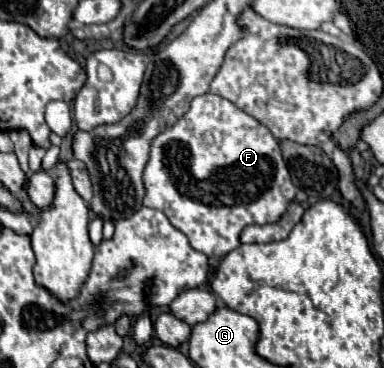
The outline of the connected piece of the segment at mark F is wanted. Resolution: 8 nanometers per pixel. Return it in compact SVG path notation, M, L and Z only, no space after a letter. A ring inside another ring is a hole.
M203 94L191 102L187 114L183 114L171 128L163 130L151 140L149 162L143 172L145 200L149 208L161 210L169 222L181 230L189 244L215 258L223 258L235 250L239 234L251 224L271 224L287 212L287 206L295 200L295 186L289 170L283 162L279 142L273 134L245 112L235 112L235 106L217 94Z

